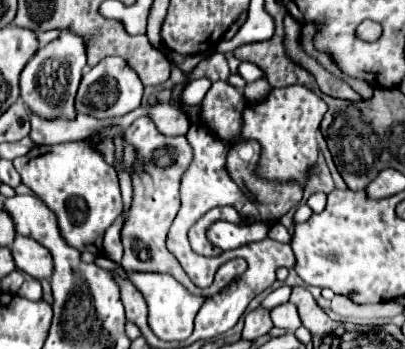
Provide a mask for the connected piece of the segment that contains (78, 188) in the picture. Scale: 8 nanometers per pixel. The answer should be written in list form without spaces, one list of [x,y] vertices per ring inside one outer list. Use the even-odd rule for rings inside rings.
[[[77,140],[45,148],[41,150],[41,154],[31,156],[25,164],[21,164],[21,168],[19,164],[21,162],[17,160],[17,172],[21,176],[21,182],[55,212],[65,242],[81,252],[101,252],[105,230],[123,212],[117,172],[105,162],[103,154],[95,150],[93,144]]]

